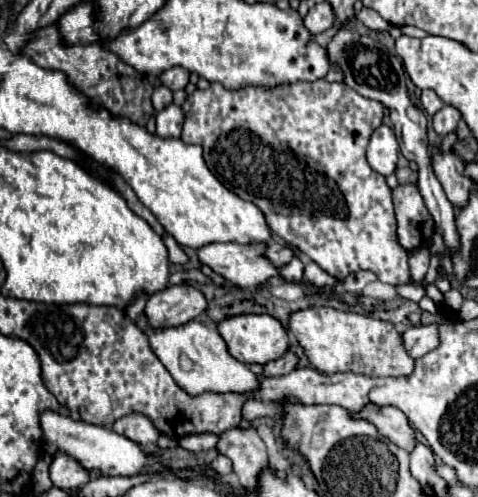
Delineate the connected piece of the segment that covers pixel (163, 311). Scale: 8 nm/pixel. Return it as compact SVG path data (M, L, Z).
M177 284L155 292L147 302L145 314L153 328L167 328L195 320L205 310L207 298L201 290L189 284Z

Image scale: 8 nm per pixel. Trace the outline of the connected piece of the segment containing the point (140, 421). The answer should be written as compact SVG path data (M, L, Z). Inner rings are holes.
M129 414L125 418L119 418L113 424L113 430L121 436L127 436L135 444L139 444L141 448L145 448L147 444L149 446L155 444L157 438L159 438L159 430L143 414Z

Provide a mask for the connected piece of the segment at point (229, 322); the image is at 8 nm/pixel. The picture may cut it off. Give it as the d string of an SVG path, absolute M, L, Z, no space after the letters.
M239 314L223 318L217 324L217 332L225 340L229 354L243 364L267 364L277 360L289 348L289 336L285 328L269 314Z

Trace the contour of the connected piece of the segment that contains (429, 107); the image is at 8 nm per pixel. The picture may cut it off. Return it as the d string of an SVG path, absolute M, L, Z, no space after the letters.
M423 90L421 94L421 108L427 112L427 114L435 114L443 108L443 100L433 92L433 90Z

